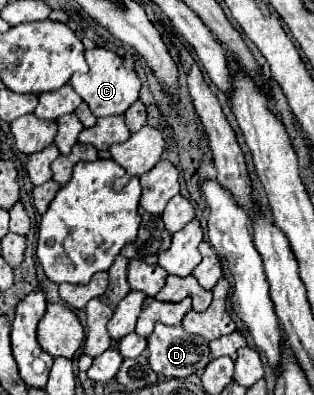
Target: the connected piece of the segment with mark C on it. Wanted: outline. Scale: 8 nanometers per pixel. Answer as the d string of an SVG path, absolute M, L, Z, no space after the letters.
M94 48L86 52L86 62L90 66L90 72L86 74L74 74L70 78L72 88L82 96L82 100L90 106L92 114L102 118L102 116L114 116L114 114L124 114L136 100L140 92L140 78L136 76L134 68L124 66L124 60L106 48Z

